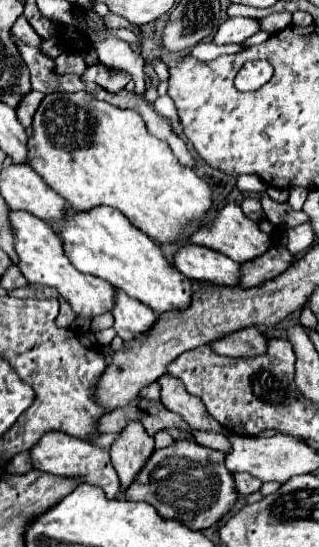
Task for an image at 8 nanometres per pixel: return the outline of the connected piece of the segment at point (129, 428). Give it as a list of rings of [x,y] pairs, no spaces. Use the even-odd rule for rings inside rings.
[[[140,420],[128,422],[110,448],[110,460],[120,478],[122,494],[124,494],[124,488],[128,488],[128,484],[132,482],[132,476],[140,472],[140,468],[144,466],[144,460],[148,458],[148,454],[152,454],[152,450],[154,450],[154,440],[144,430]]]

